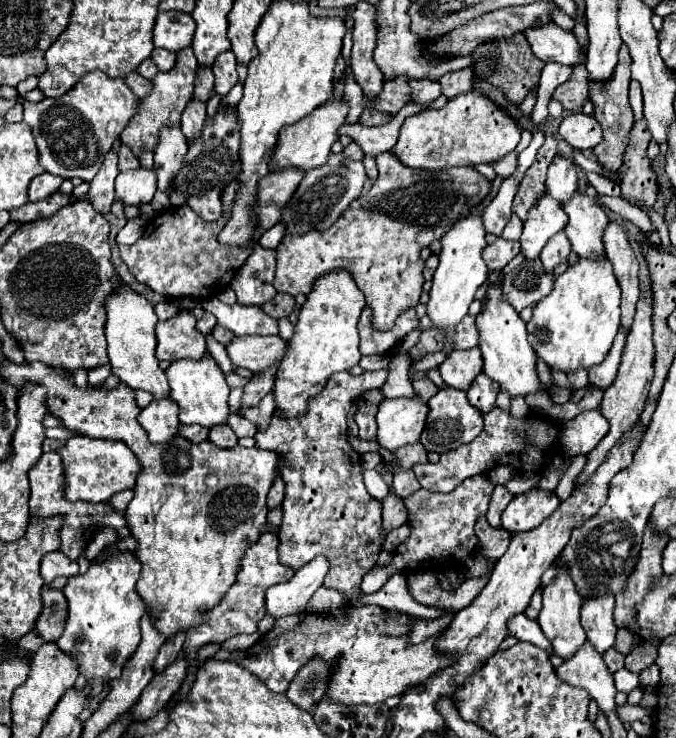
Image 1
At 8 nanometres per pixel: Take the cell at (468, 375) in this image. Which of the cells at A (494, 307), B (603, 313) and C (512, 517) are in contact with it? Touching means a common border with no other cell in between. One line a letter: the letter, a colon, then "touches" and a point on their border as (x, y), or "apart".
A: touches (481, 357)
B: apart
C: apart

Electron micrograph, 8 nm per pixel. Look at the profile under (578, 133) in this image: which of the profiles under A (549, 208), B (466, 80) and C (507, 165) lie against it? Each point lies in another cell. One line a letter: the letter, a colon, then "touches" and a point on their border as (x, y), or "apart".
A: apart
B: apart
C: apart

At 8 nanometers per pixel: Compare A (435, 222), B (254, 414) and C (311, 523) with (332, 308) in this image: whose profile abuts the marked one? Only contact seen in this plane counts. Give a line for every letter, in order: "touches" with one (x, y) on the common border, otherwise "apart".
A: touches (342, 269)
B: touches (274, 400)
C: touches (310, 398)

